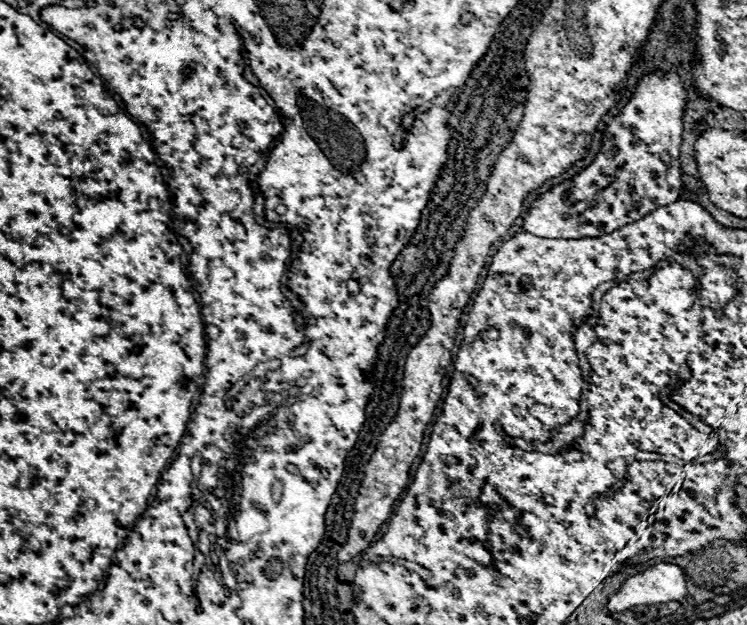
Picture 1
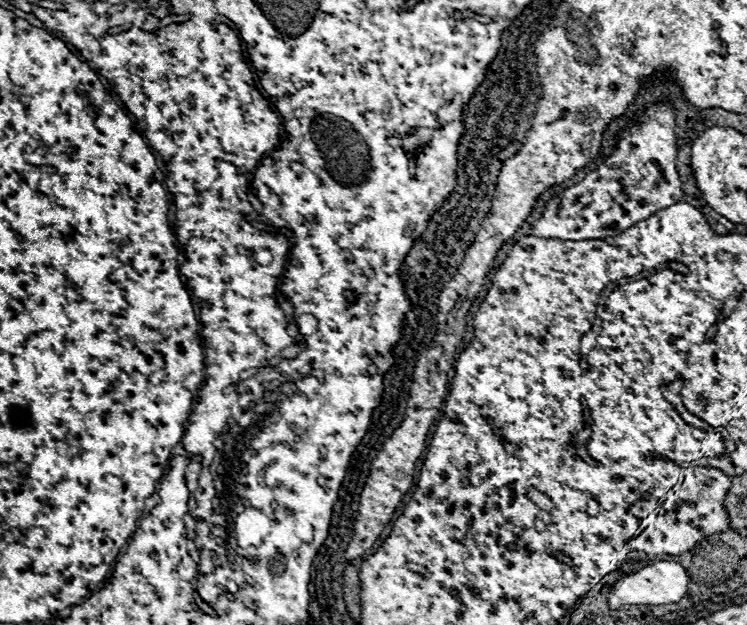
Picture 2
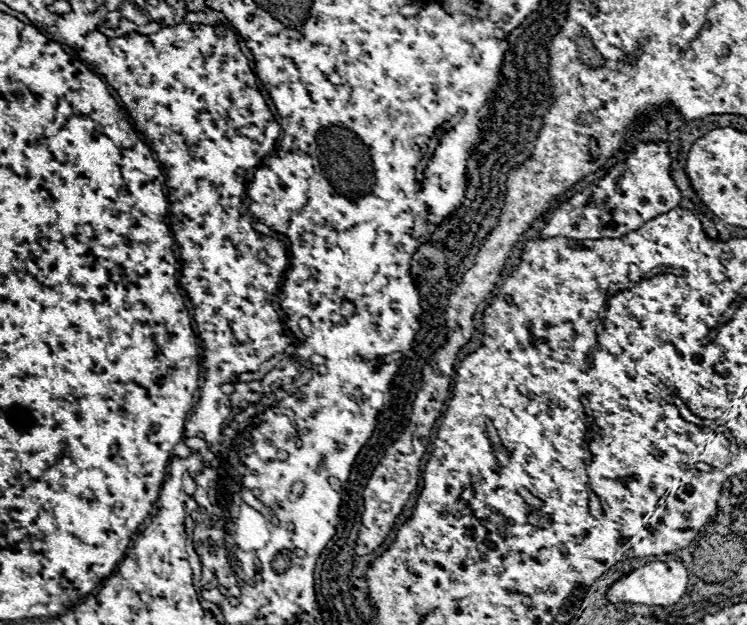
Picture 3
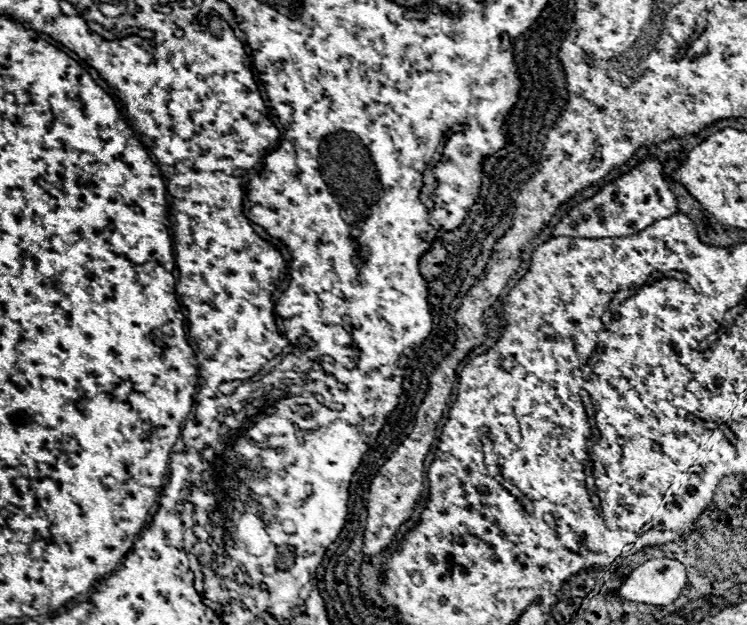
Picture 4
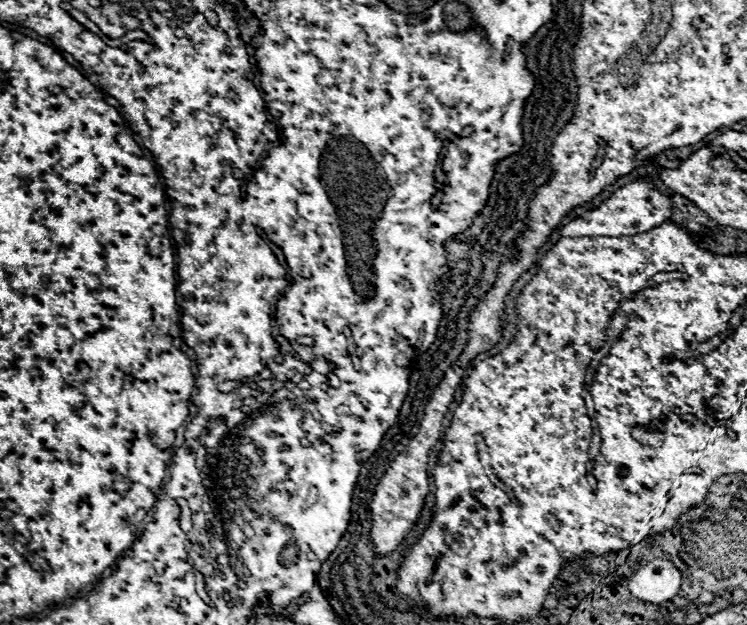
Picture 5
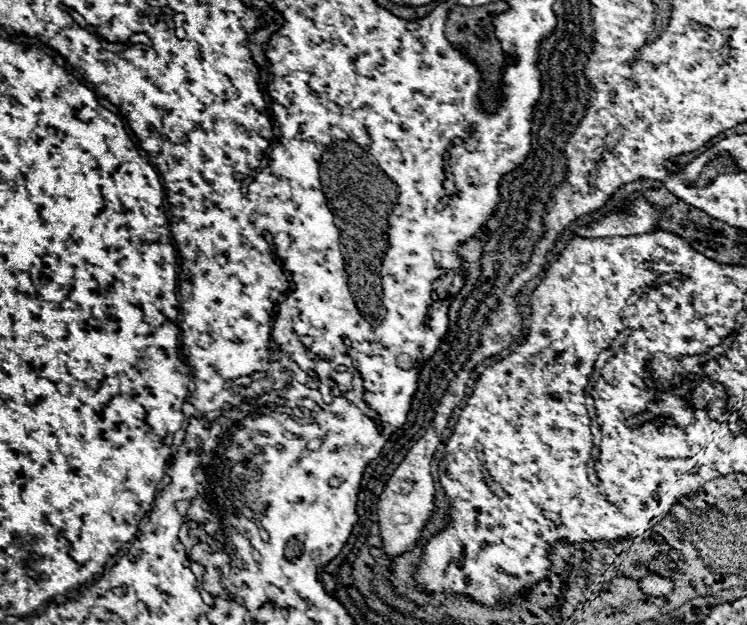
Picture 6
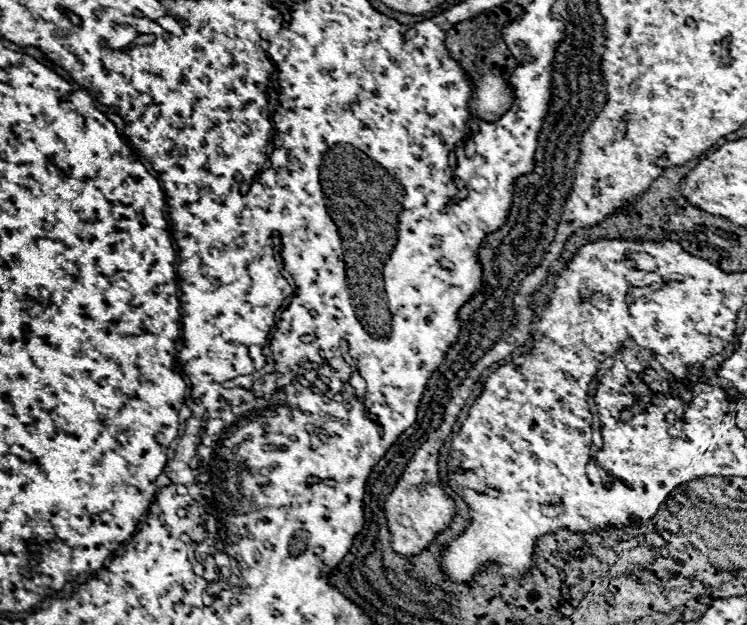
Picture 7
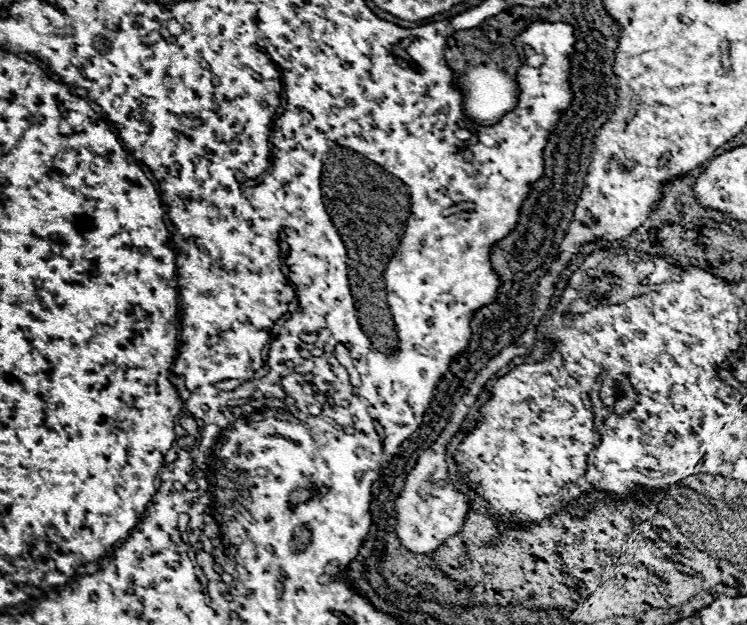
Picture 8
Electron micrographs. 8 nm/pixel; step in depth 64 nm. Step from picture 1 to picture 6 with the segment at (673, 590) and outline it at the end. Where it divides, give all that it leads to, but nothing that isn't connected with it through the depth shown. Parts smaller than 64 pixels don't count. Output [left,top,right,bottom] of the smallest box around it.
[638,572,674,598]

